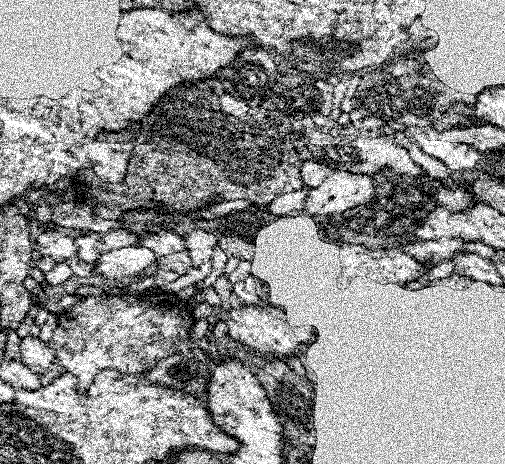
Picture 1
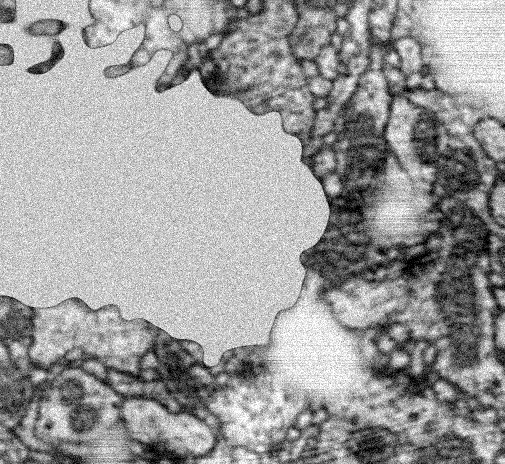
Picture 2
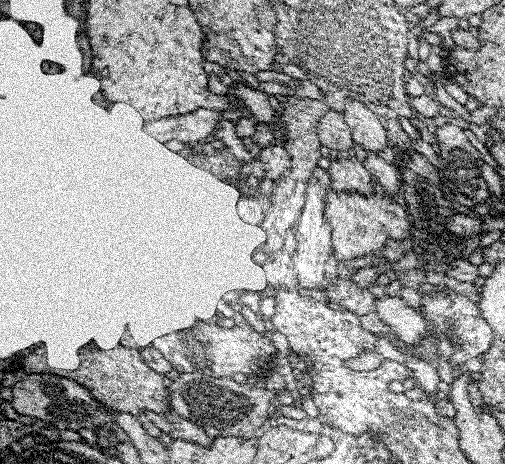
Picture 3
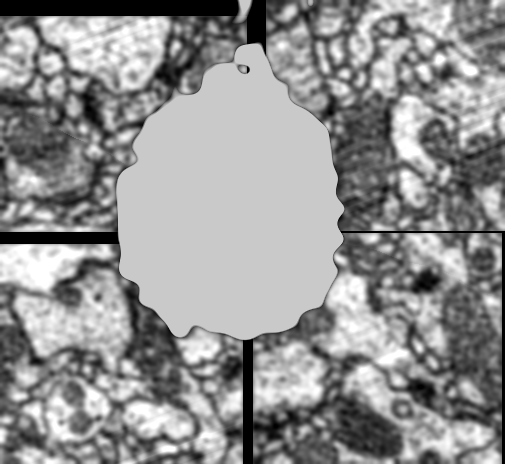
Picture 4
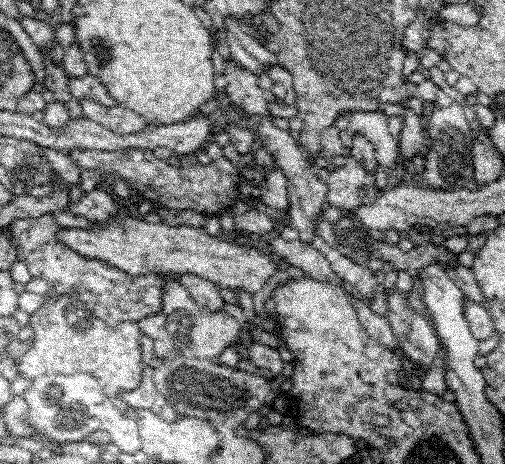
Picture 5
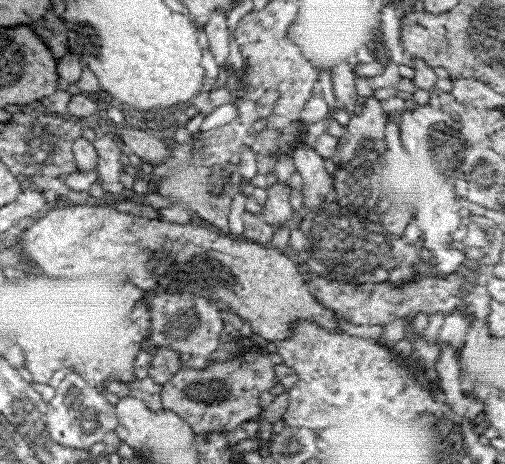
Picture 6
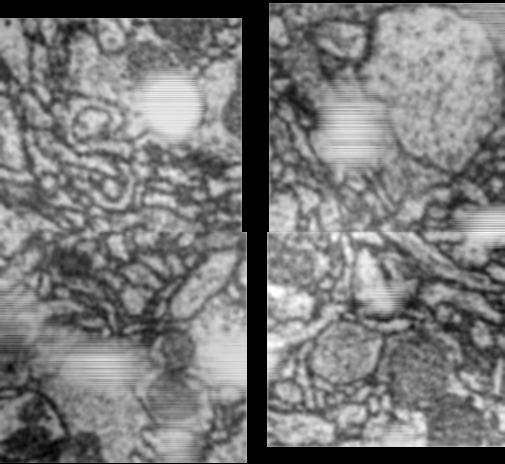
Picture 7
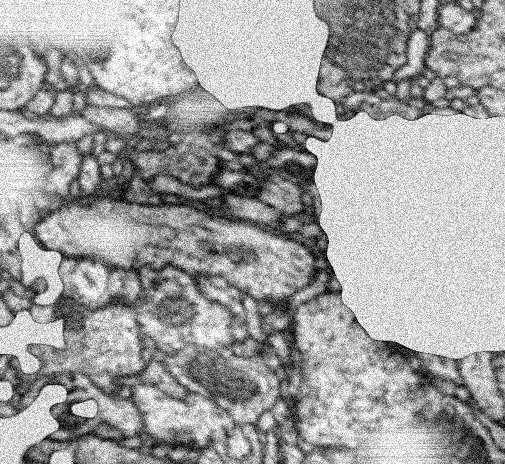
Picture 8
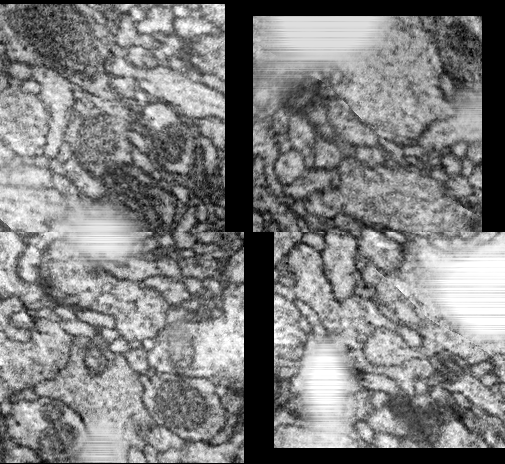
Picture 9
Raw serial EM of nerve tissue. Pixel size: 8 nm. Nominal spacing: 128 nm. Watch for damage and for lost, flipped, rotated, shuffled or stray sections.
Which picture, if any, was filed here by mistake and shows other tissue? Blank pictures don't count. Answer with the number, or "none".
1

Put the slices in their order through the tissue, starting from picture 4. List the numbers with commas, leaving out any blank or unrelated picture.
4, 2, 6, 8, 5, 3, 9, 7

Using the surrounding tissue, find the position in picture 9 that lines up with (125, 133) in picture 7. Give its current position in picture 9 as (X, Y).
(420, 356)

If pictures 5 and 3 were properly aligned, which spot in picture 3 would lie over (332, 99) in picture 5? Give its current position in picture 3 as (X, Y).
(330, 97)

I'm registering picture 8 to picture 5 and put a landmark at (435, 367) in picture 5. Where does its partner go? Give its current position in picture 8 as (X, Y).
(450, 367)

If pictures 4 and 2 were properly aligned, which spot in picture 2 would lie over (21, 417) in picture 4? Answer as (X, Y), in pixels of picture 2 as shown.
(19, 408)

